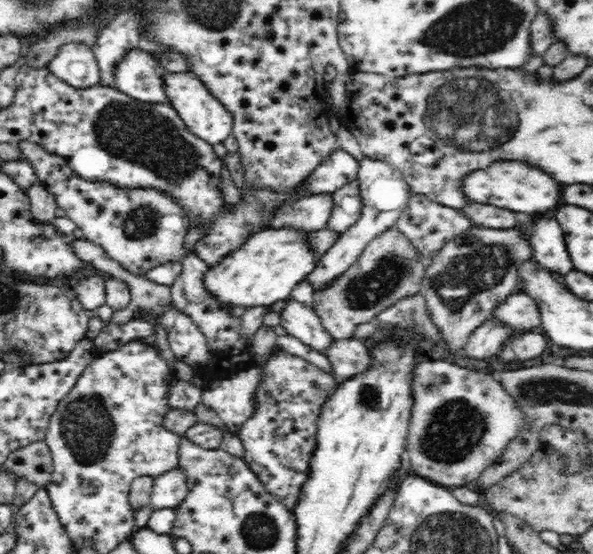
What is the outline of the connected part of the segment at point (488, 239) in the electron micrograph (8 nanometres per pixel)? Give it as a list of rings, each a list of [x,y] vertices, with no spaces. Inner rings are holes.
[[[475,226],[453,236],[433,254],[433,260],[427,264],[425,269],[425,280],[420,295],[426,300],[431,320],[441,331],[446,346],[450,348],[450,352],[444,351],[447,358],[453,359],[454,353],[467,344],[471,333],[492,317],[494,308],[511,293],[517,292],[517,286],[520,283],[518,268],[527,261],[530,263],[533,258],[532,248],[526,239],[526,234],[518,227],[495,230]]]

